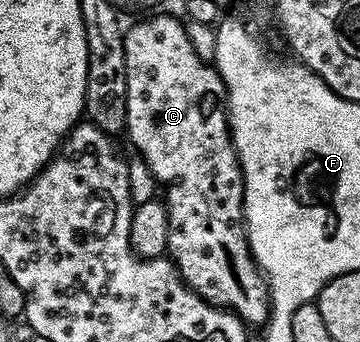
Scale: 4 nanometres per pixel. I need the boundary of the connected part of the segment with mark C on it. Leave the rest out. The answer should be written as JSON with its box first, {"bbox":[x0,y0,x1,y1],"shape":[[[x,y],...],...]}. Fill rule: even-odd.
{"bbox":[124,16,270,326],"shape":[[[150,16],[147,20],[136,21],[131,28],[130,25],[127,27],[124,32],[124,66],[126,67],[126,126],[124,132],[125,135],[130,135],[135,150],[142,155],[142,160],[150,167],[151,174],[166,187],[164,203],[168,222],[166,223],[165,251],[168,253],[169,259],[174,261],[174,267],[177,268],[182,281],[207,304],[233,312],[242,319],[242,323],[246,326],[265,325],[266,318],[270,314],[270,289],[266,286],[266,277],[262,275],[261,268],[250,255],[250,244],[246,241],[246,230],[242,219],[242,168],[238,165],[238,155],[234,153],[234,142],[230,139],[228,113],[224,107],[226,87],[222,81],[222,75],[218,73],[213,63],[203,60],[196,52],[186,33],[186,24],[178,21],[174,16]]]}

